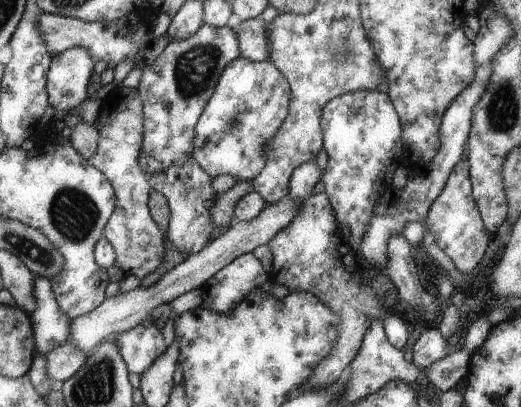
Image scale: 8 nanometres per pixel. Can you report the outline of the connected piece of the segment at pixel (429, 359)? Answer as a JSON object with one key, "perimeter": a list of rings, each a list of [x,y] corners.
{"perimeter":[[[437,327],[422,332],[412,350],[412,362],[417,368],[428,368],[451,354],[450,344]]]}

